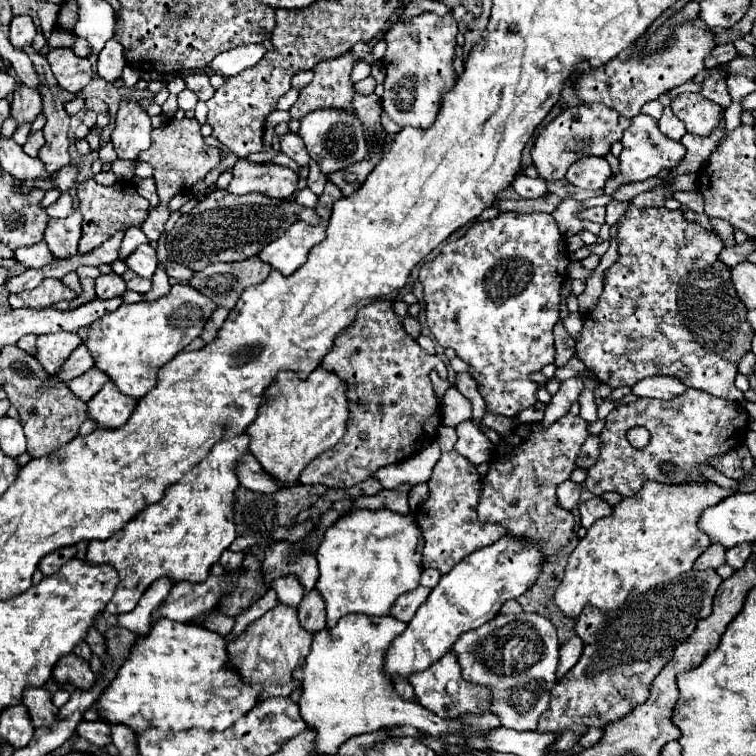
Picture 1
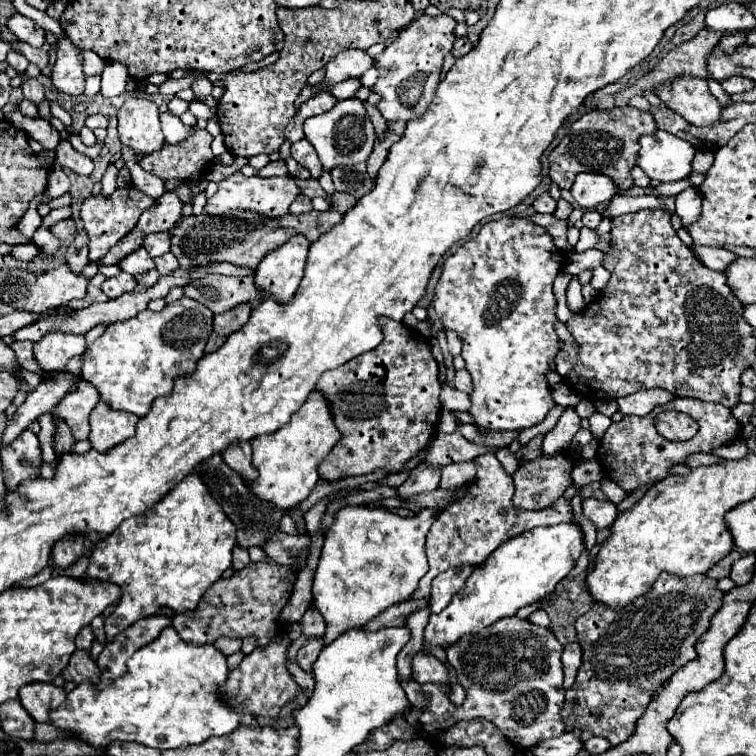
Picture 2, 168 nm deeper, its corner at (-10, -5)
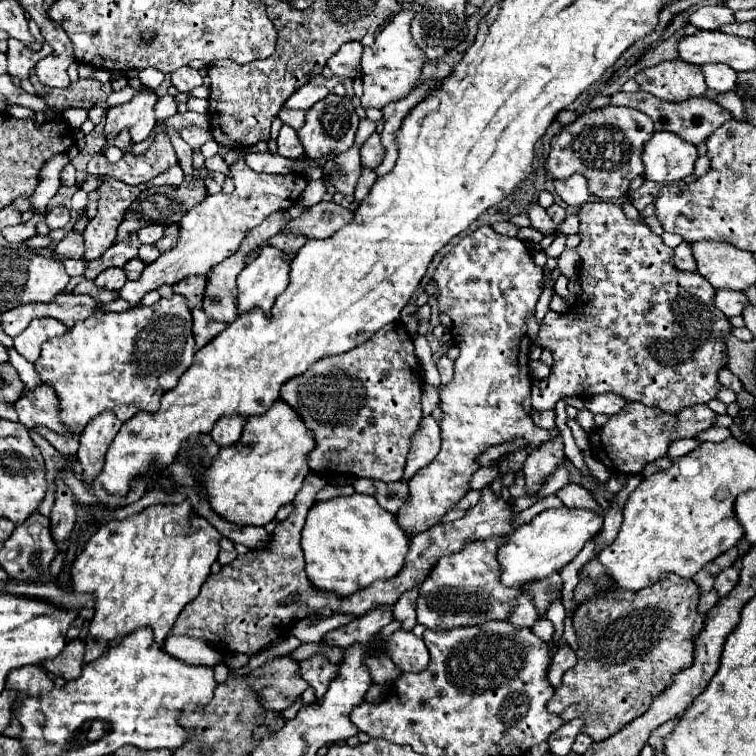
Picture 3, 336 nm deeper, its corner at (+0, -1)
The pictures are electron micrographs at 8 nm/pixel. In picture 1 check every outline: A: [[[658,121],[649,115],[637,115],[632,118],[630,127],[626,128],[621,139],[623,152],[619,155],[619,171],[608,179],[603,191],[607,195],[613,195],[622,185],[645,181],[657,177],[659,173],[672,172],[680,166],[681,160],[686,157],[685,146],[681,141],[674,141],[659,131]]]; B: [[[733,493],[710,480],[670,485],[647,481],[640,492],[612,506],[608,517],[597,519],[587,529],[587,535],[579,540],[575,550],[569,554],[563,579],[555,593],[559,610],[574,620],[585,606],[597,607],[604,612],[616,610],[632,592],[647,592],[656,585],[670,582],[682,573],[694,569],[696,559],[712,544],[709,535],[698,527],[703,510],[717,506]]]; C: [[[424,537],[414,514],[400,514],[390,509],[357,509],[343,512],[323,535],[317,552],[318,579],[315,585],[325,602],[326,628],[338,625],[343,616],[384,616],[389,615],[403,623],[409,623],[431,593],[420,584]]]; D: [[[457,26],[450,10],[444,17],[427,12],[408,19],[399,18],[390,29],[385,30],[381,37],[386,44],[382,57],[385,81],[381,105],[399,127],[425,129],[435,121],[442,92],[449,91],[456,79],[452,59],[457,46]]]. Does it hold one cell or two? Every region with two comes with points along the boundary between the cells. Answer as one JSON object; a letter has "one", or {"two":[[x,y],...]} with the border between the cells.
{"A":"one","B":"one","C":{"two":[[419,583],[416,587],[400,595],[392,603],[388,609],[389,614]]},"D":"one"}

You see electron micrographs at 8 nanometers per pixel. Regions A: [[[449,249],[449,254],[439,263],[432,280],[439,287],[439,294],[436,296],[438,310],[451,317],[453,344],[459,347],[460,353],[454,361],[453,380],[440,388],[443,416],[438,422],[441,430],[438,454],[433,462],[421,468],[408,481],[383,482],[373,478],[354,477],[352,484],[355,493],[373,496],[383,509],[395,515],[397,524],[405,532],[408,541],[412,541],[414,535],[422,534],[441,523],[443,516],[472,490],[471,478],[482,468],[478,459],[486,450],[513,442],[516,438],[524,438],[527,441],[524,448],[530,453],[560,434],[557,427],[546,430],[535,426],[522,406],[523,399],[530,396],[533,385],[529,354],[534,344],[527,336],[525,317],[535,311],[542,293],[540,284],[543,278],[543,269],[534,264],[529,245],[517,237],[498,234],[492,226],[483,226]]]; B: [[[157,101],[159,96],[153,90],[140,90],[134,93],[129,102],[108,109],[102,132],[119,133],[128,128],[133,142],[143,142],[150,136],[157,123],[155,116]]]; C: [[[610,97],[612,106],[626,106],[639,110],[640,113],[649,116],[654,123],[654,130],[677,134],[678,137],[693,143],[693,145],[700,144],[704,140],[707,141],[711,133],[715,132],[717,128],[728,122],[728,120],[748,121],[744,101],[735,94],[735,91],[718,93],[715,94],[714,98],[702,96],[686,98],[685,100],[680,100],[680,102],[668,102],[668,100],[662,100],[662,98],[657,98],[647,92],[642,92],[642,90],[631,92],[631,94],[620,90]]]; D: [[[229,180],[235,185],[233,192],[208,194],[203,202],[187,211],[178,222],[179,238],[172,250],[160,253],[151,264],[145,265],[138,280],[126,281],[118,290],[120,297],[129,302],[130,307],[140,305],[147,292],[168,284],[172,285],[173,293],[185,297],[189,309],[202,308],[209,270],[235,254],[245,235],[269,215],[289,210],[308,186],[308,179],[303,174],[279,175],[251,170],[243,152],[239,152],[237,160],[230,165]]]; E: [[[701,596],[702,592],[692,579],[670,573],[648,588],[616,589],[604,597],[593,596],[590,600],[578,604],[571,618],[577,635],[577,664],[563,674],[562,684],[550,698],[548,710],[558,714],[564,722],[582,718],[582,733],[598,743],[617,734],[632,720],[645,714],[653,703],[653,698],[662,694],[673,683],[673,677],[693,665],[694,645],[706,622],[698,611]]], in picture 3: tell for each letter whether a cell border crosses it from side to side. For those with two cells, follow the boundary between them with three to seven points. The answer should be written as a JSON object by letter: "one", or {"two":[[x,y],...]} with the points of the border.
{"A":{"two":[[407,481],[408,499],[395,515]]},"B":"one","C":{"two":[[714,97],[723,108],[732,119]]},"D":{"two":[[205,275],[187,276],[172,285]]},"E":"one"}

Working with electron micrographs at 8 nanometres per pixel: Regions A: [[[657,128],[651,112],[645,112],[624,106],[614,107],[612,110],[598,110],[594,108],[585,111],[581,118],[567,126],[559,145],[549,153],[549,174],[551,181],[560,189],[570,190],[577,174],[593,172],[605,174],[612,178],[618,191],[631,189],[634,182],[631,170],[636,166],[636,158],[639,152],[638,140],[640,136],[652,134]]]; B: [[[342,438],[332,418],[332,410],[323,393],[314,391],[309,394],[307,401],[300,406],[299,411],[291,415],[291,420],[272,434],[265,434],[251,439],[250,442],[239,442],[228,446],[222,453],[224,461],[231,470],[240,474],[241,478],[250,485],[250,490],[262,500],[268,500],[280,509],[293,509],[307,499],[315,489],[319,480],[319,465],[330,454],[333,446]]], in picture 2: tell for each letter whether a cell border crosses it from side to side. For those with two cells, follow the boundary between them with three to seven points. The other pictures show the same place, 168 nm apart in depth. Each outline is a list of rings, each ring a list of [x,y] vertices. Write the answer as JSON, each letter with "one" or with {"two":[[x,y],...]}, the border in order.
{"A":"one","B":{"two":[[250,442],[252,463],[257,474],[256,478],[249,484]]}}

